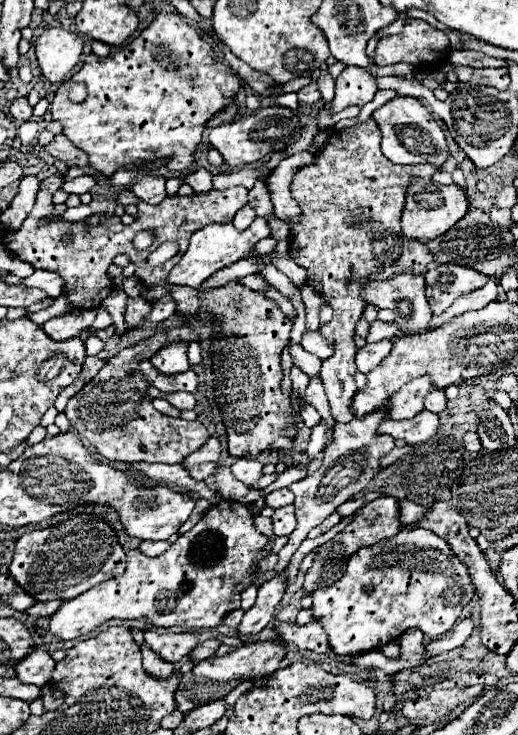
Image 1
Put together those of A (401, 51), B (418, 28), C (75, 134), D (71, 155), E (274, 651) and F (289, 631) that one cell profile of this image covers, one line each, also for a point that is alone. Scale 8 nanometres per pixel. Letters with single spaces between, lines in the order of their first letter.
A B
C
D
E
F

